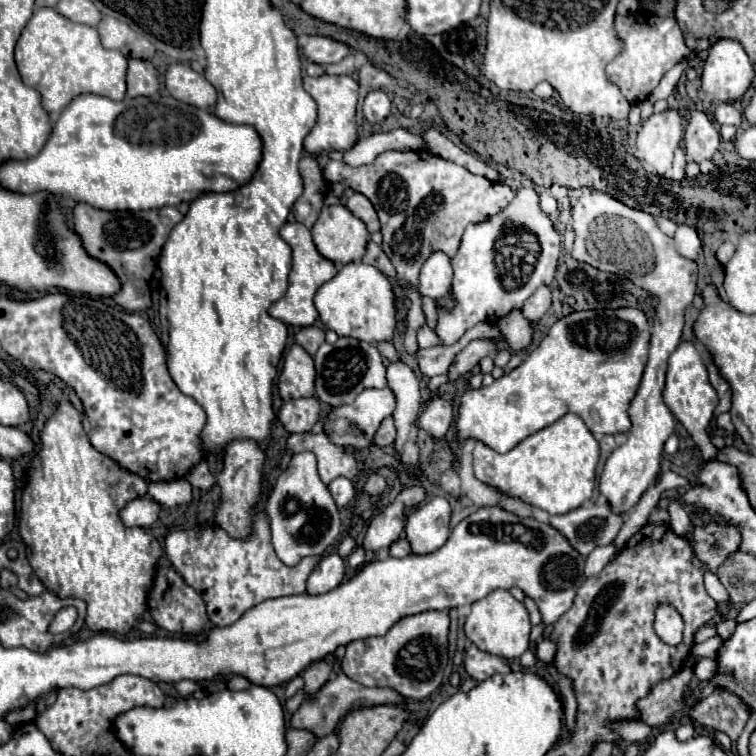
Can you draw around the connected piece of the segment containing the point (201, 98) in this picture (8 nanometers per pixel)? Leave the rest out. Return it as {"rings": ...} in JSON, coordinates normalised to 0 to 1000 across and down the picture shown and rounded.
{"rings":[[[230,83],[222,89],[220,118],[230,131],[251,136],[257,142],[278,144],[286,139],[286,120],[280,110],[243,83]]]}

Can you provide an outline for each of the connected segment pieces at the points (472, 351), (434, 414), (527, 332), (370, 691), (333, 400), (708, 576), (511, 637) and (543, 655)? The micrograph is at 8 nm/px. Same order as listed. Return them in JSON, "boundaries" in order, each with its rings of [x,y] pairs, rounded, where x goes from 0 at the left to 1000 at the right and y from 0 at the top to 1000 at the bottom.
{"boundaries":[[[[630,448],[622,451],[601,475],[601,480],[595,483],[593,491],[593,504],[603,507],[606,501],[614,501],[619,493],[624,493],[624,488],[635,480],[635,475],[640,475],[643,470],[653,470],[656,467],[656,454],[648,448]]],[[[574,525],[571,533],[566,536],[566,541],[556,549],[553,557],[556,557],[556,565],[566,575],[571,575],[577,581],[585,581],[601,560],[601,538],[598,538],[595,530]]],[[[677,411],[675,417],[669,417],[669,422],[661,422],[659,435],[667,440],[672,456],[683,464],[693,462],[704,451],[704,430],[696,427],[688,411]]],[[[450,890],[444,898],[434,901],[418,919],[415,927],[405,925],[397,938],[386,946],[384,962],[389,964],[402,964],[410,967],[418,978],[429,975],[434,970],[439,970],[447,959],[447,954],[463,940],[463,938],[474,938],[474,935],[492,935],[492,933],[529,933],[534,927],[534,922],[519,911],[519,909],[481,909],[471,901],[466,901],[463,896],[458,896],[455,890]]],[[[447,446],[444,454],[426,454],[415,470],[418,483],[418,522],[437,538],[452,538],[468,533],[471,522],[481,515],[511,512],[511,485],[497,456],[481,454],[466,446]]],[[[931,753],[931,774],[934,774],[937,787],[939,787],[947,798],[966,798],[966,795],[960,792],[960,779],[955,776],[952,766],[950,766],[939,753]]],[[[656,779],[624,800],[624,808],[614,824],[614,837],[632,858],[643,864],[651,864],[667,872],[688,869],[698,858],[698,840],[701,840],[698,808],[672,782]]],[[[720,845],[720,848],[712,851],[712,856],[709,856],[709,869],[712,869],[714,874],[725,877],[725,874],[733,872],[733,866],[735,866],[735,848],[733,848],[733,845]]]]}

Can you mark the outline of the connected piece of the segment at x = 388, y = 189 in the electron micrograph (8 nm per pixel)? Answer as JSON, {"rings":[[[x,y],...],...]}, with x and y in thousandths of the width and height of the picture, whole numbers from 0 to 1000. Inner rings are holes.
{"rings":[[[508,200],[495,216],[479,221],[463,221],[455,213],[437,213],[429,221],[429,231],[437,242],[455,242],[460,250],[479,255],[495,271],[505,298],[505,332],[524,353],[526,369],[540,374],[540,435],[537,464],[548,470],[553,464],[550,438],[563,427],[558,411],[558,390],[553,385],[553,364],[563,343],[574,332],[585,332],[601,340],[616,298],[643,292],[659,284],[683,261],[683,253],[659,239],[622,229],[598,213],[571,205],[569,200]]]}

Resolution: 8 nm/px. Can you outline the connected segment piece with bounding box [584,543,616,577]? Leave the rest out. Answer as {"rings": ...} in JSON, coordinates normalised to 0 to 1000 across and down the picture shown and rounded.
{"rings":[[[807,718],[807,721],[799,721],[799,724],[788,724],[788,726],[778,734],[778,739],[775,739],[772,761],[775,761],[775,763],[791,761],[791,758],[804,747],[807,737],[812,734],[812,729],[815,729],[815,724],[812,724],[810,718]]]}

